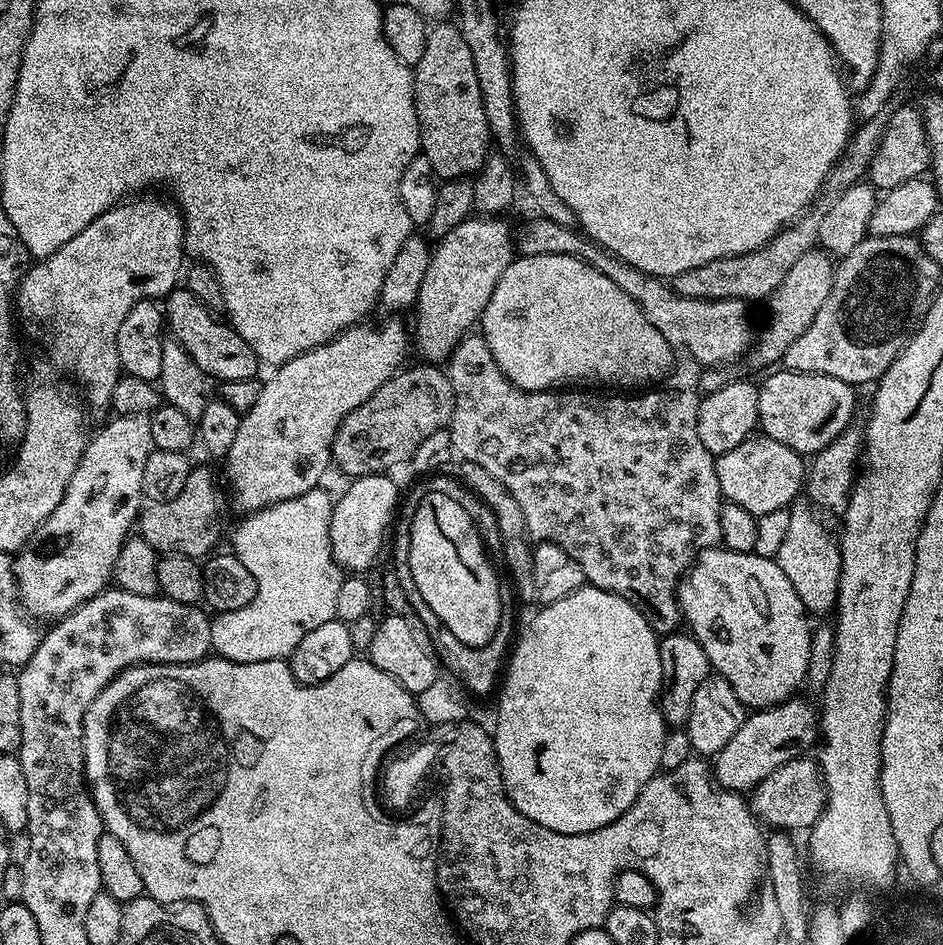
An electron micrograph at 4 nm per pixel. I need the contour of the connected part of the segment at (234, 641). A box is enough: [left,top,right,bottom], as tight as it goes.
[211,490,344,662]

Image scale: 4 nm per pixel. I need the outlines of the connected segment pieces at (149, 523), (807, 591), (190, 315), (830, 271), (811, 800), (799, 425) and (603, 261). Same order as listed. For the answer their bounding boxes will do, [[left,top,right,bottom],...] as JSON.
[[138,467,226,558],[774,504,840,609],[162,286,258,382],[747,247,836,373],[750,755,826,834],[758,370,857,454],[514,218,753,369]]

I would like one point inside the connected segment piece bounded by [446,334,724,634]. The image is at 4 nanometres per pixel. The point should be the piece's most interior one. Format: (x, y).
(622, 483)

